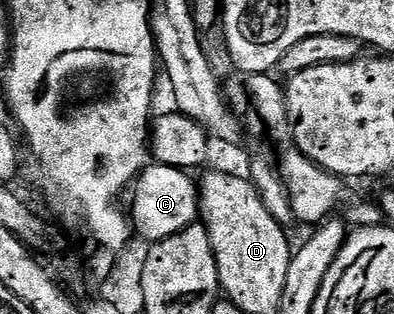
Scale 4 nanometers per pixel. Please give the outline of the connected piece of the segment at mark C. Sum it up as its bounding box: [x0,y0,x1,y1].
[132,164,199,242]

